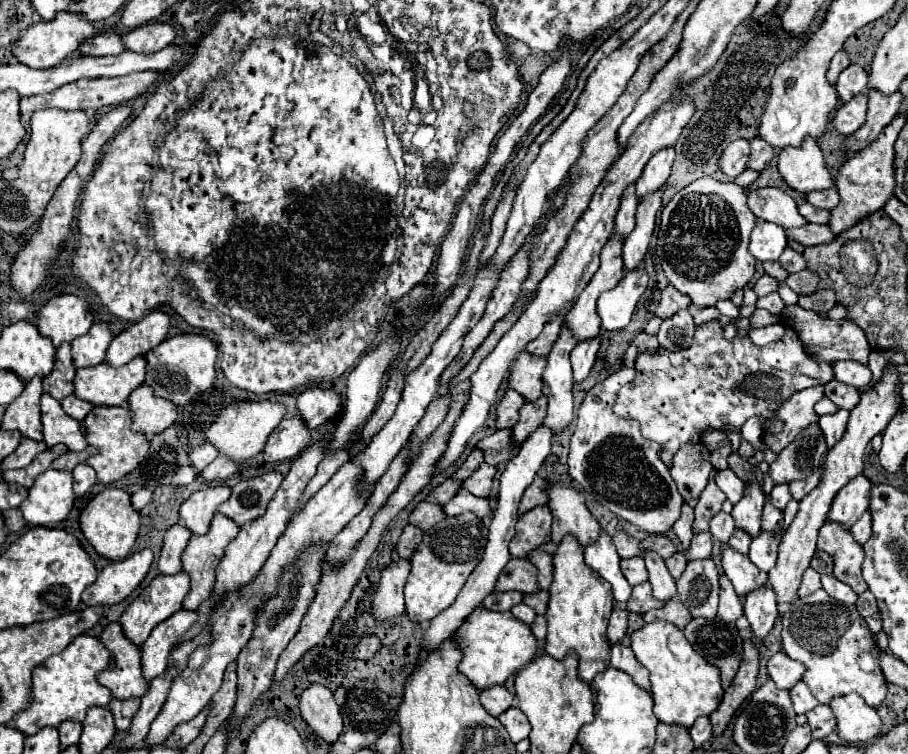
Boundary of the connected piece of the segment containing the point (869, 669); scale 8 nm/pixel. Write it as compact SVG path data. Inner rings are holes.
M821 591L813 597L793 601L781 621L783 651L775 653L767 663L769 677L779 689L791 689L791 685L803 677L819 703L827 703L835 695L859 693L867 705L875 709L881 707L887 697L887 681L879 665L879 647L855 605L839 603ZM803 663L807 665L807 671Z

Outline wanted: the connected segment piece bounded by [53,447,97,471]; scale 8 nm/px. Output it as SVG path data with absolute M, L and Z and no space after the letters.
M87 447L85 451L79 451L79 453L75 453L75 451L67 451L65 455L61 455L59 459L55 459L53 461L53 469L61 469L61 471L73 471L75 469L75 465L79 465L79 463L85 463L91 455L95 455L97 453L97 449L95 447Z

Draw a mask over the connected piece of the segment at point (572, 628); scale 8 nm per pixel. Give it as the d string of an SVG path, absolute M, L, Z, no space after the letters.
M565 537L555 555L555 575L549 587L551 601L547 605L547 639L545 651L555 659L565 659L569 651L579 657L577 677L585 683L593 681L599 671L609 667L609 641L607 641L607 617L613 609L613 591L607 581L603 581L593 569L583 563L583 549L575 537Z

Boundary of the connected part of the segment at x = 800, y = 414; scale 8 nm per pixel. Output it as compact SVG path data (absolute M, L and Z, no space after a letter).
M815 385L811 389L803 389L801 393L789 397L777 411L777 417L785 423L785 429L779 435L765 435L763 437L765 445L771 447L775 453L779 453L795 439L797 433L801 433L801 429L817 423L819 415L815 413L813 407L819 399L825 397L823 389L825 389L823 385Z

